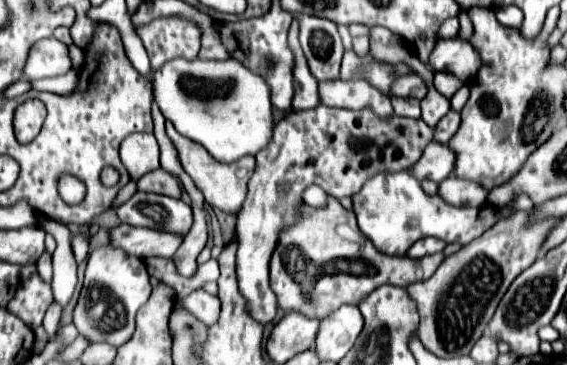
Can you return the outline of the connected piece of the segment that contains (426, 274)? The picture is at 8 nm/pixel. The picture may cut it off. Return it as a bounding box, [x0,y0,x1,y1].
[269,197,443,319]

